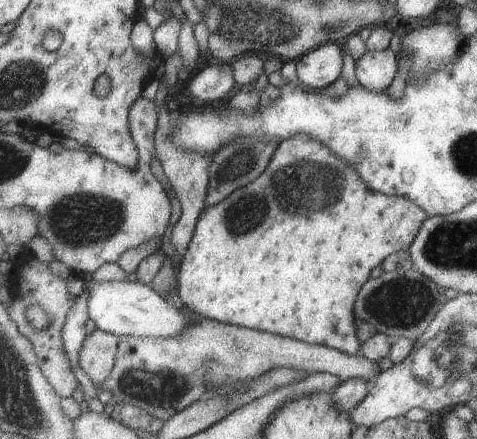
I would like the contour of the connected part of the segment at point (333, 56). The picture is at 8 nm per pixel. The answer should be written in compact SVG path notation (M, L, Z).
M342 44L320 45L296 60L297 77L310 87L326 88L340 76L342 56Z

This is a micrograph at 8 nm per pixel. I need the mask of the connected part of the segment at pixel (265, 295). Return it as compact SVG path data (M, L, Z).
M292 135L280 142L266 170L256 180L244 185L242 188L237 188L230 196L227 196L218 204L206 205L200 211L192 240L181 260L181 267L177 274L177 289L184 304L202 317L216 319L221 323L230 323L257 331L290 337L311 345L326 345L350 356L360 356L361 344L357 339L354 314L354 305L359 290L370 278L370 272L376 266L381 266L382 261L387 256L398 251L409 250L420 227L428 217L429 214L409 198L398 195L385 195L383 192L369 189L368 185L361 179L358 171L350 163L346 163L344 159L334 155L318 139L313 139L308 135Z

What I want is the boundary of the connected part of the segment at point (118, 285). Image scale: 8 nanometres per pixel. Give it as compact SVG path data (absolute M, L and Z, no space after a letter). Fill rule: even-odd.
M92 279L85 284L88 290L87 307L98 329L116 336L171 337L179 335L189 324L189 319L171 302L164 300L151 286L138 281L104 281Z

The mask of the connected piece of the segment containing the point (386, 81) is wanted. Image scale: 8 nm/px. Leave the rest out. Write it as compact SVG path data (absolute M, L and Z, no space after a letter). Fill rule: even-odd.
M367 50L362 57L355 60L355 74L359 84L373 91L387 89L398 69L398 55L392 50Z

